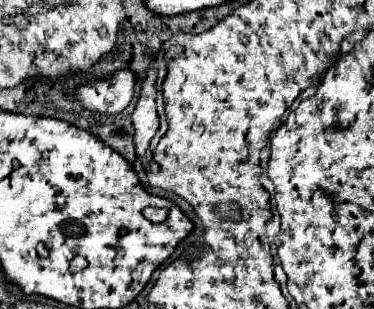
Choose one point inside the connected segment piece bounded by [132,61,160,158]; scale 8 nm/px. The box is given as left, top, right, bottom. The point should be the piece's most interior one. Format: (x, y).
(145, 118)

